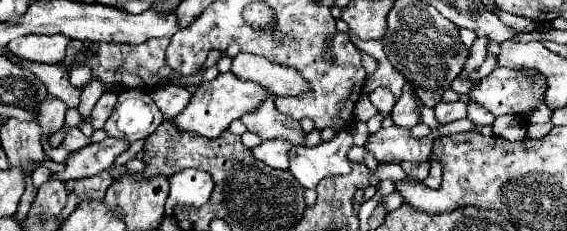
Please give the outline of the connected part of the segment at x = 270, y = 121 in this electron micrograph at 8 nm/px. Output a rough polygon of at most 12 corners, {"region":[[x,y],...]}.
{"region":[[275,95],[241,117],[261,139],[303,143],[299,121],[275,109]]}

